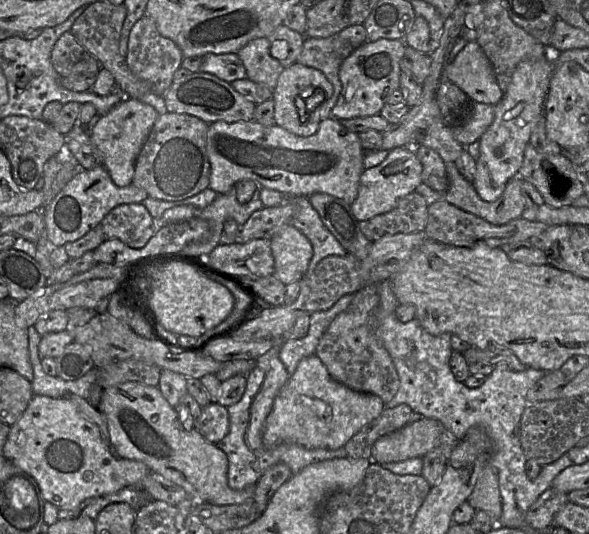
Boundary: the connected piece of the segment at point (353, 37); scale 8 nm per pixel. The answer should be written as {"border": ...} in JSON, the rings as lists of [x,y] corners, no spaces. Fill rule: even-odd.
{"border":[[[363,24],[349,26],[327,38],[306,38],[297,62],[323,72],[333,86],[332,96],[339,97],[342,90],[340,67],[346,58],[367,41]]]}

